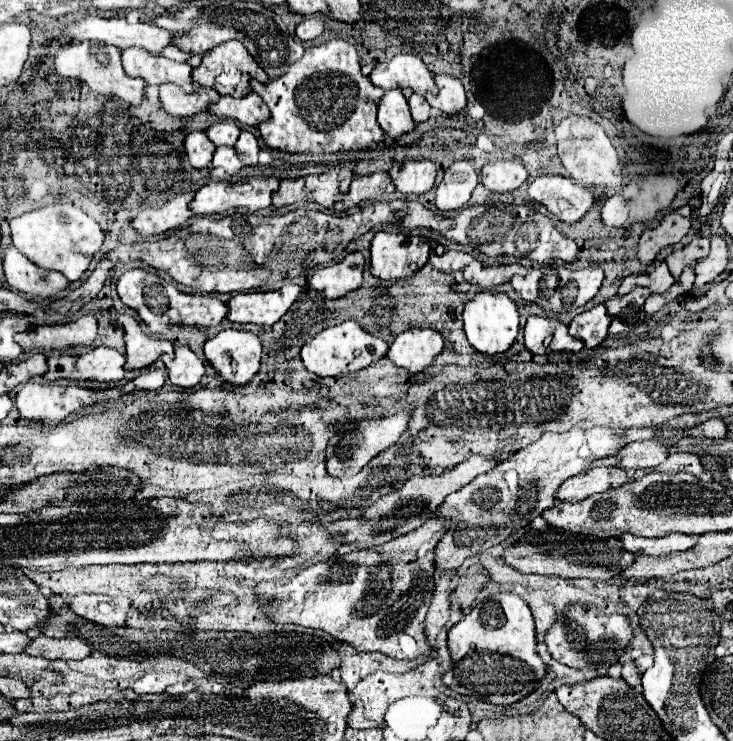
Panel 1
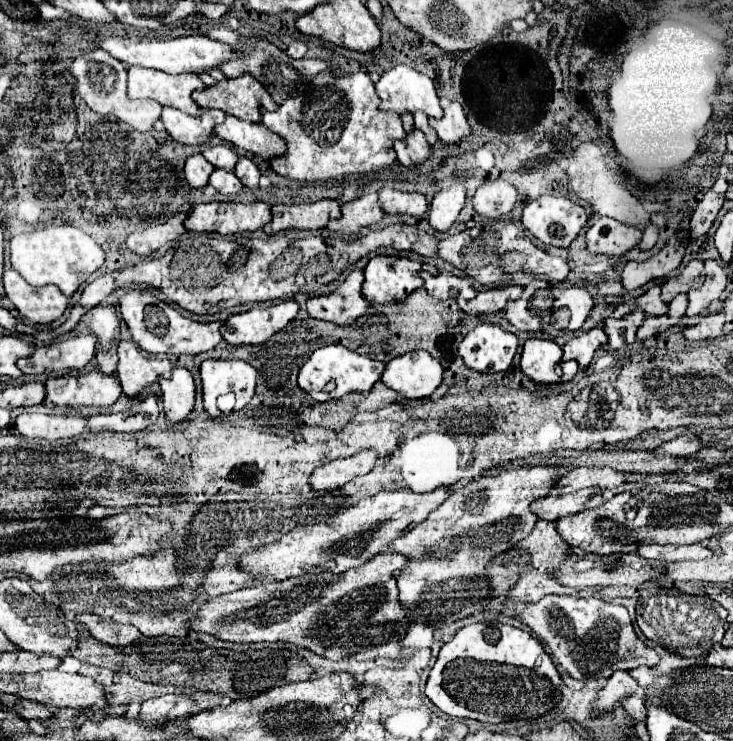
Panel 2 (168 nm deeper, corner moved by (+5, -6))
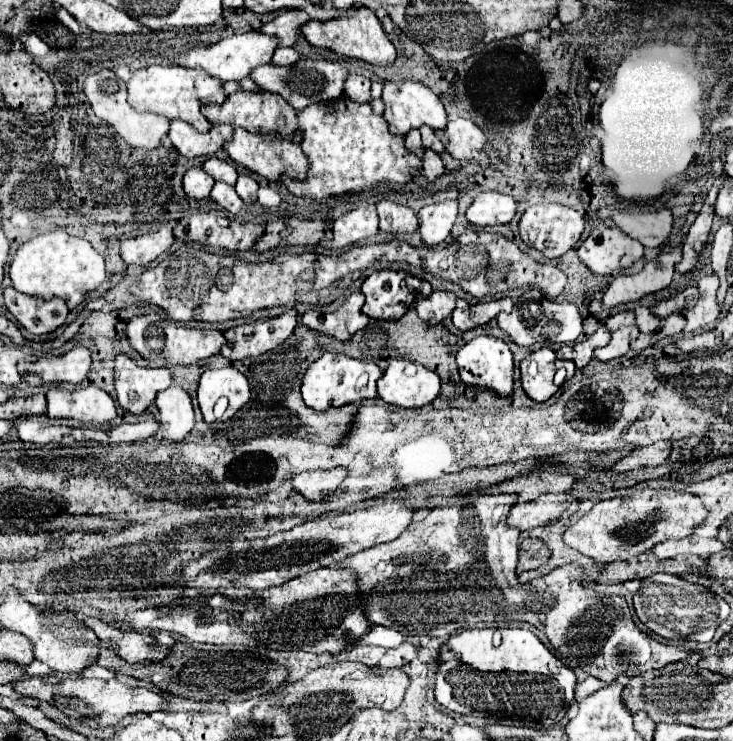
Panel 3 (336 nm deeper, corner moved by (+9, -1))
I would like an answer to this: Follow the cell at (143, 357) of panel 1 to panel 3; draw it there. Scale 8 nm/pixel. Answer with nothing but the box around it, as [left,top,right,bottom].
[115,353,173,415]

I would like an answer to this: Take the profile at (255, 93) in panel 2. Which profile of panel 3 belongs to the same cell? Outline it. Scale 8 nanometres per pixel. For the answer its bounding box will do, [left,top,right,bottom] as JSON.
[203,91,297,139]

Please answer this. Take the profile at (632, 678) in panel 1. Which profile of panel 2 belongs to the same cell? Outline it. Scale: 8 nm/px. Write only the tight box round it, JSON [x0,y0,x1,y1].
[623,694,647,724]

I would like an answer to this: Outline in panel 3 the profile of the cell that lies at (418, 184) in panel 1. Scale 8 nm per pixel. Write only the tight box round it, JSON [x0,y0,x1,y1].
[377,201,419,233]

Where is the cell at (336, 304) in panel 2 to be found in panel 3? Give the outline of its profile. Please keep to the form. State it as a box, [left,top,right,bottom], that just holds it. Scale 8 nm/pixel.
[301,291,369,341]

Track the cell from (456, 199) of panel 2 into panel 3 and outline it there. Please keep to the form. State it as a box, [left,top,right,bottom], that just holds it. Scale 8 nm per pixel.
[419,201,457,247]

